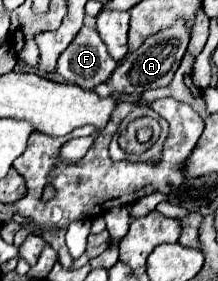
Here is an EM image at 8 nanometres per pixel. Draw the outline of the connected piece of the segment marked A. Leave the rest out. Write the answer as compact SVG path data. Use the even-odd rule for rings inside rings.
M177 19L175 27L169 27L165 31L155 33L153 37L145 39L145 43L137 51L125 55L123 63L115 69L113 79L109 83L97 85L93 91L99 97L109 97L113 91L141 95L147 89L165 87L173 79L173 75L175 75L175 71L177 71L177 67L179 67L179 63L187 51L187 45L189 45L189 29L185 27L185 19Z

